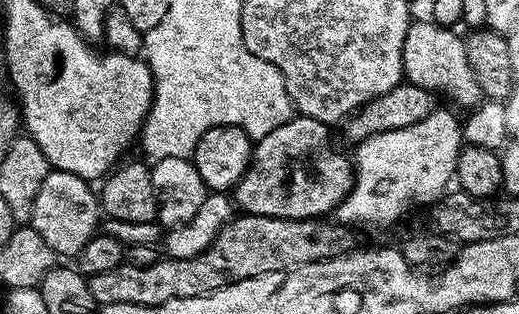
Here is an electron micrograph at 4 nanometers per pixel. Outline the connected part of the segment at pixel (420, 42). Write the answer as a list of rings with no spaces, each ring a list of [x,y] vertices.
[[[430,18],[416,19],[411,23],[403,47],[403,75],[406,83],[421,86],[440,97],[448,96],[453,103],[460,104],[463,110],[470,110],[484,99],[484,95],[469,66],[467,41],[455,31],[454,27],[442,28]]]

